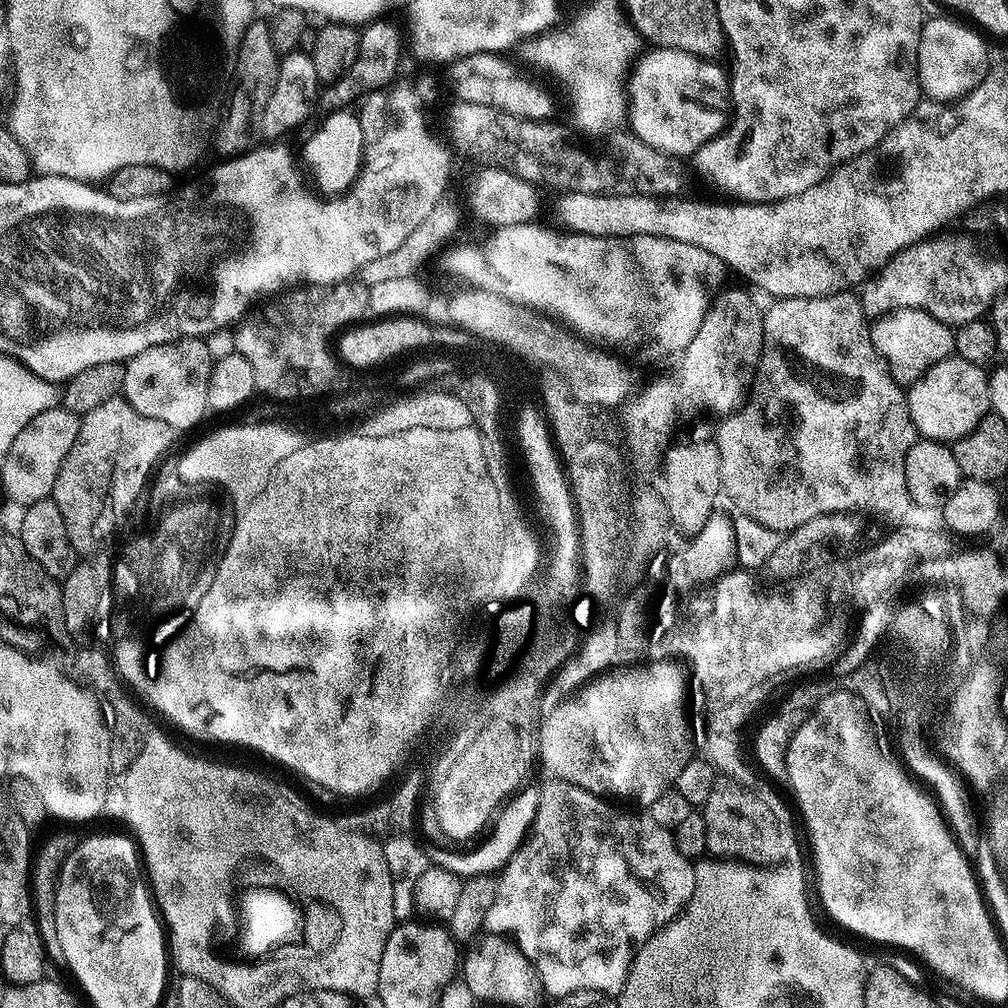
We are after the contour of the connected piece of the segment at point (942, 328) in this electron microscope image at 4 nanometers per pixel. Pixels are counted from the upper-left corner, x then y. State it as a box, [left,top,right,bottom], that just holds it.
[870,308,953,386]

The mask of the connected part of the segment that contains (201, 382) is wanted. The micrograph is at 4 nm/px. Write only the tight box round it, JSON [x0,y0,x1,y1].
[123,338,213,430]

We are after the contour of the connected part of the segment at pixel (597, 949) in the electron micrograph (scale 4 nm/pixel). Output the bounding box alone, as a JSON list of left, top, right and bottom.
[485,779,696,997]

